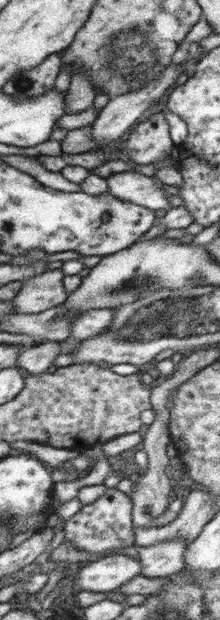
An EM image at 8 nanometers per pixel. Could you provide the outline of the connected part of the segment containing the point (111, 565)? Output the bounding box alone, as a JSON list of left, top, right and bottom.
[73,555,140,592]

